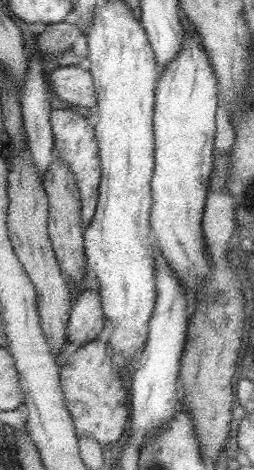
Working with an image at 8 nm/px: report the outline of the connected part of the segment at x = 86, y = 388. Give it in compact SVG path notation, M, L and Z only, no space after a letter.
M96 338L81 344L60 363L60 388L77 439L88 437L104 447L120 438L128 418L128 392L119 379L121 370L121 364L110 356L108 346Z

